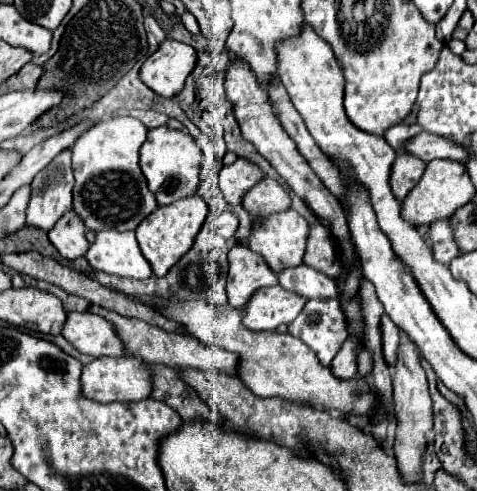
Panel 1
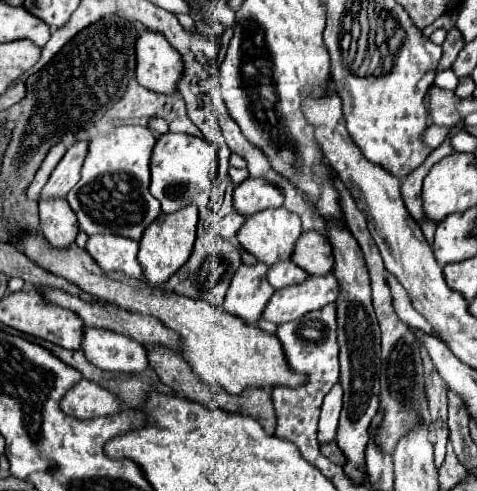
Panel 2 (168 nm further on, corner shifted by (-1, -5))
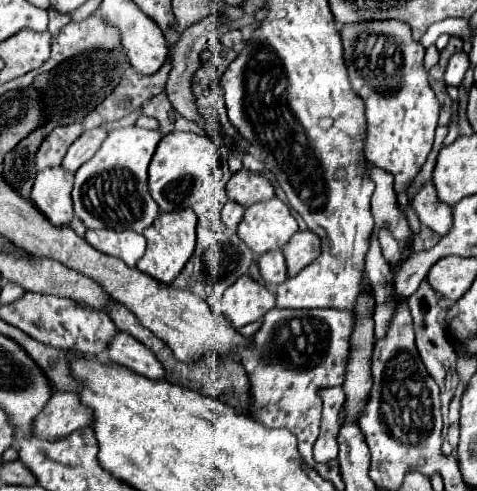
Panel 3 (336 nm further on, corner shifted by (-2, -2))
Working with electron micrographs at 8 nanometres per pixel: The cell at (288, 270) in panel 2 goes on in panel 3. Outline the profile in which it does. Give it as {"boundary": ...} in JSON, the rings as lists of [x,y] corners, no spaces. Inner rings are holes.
{"boundary":[[[269,251],[257,259],[261,277],[267,285],[279,285],[287,279],[287,265],[281,251]]]}

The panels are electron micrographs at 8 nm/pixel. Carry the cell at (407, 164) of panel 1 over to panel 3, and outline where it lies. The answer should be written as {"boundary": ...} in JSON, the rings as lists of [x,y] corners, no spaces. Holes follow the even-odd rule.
{"boundary":[[[427,181],[417,191],[417,195],[411,199],[409,205],[417,213],[419,221],[423,225],[431,227],[435,233],[445,235],[445,231],[449,231],[449,227],[451,227],[451,207],[447,207],[445,203],[441,203],[437,199],[437,191],[435,191],[431,181]]]}

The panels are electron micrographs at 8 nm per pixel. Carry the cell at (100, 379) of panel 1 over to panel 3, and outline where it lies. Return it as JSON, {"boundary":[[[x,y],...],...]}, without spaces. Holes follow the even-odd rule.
{"boundary":[[[55,393],[35,419],[35,435],[45,439],[65,437],[93,423],[93,411],[81,403],[79,393]]]}

